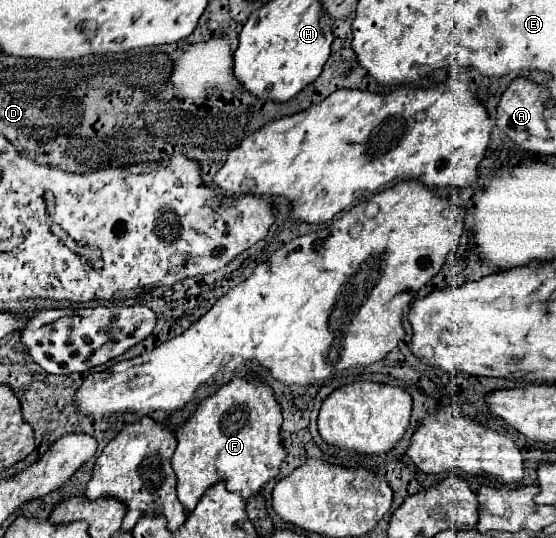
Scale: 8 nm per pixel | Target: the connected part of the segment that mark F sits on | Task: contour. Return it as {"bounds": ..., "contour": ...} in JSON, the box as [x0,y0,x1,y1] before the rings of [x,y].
{"bounds":[172,377,286,513],"contour":[[[234,377],[230,383],[222,385],[212,397],[204,399],[198,411],[178,431],[176,435],[178,447],[172,455],[172,467],[178,477],[176,491],[184,509],[192,513],[200,501],[200,495],[204,495],[216,481],[224,477],[226,477],[226,489],[240,493],[244,501],[250,501],[254,495],[258,495],[270,479],[276,479],[280,475],[280,465],[286,459],[286,449],[280,441],[280,425],[282,425],[280,405],[266,383]]]}

